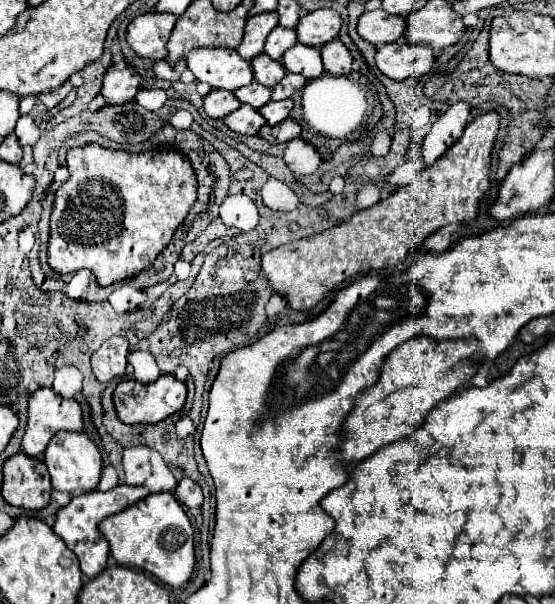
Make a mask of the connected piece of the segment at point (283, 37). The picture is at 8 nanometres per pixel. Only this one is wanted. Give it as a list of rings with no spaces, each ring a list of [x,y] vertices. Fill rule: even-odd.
[[[278,25],[268,35],[266,45],[264,45],[264,53],[274,59],[280,59],[284,55],[284,51],[294,45],[296,45],[296,29],[288,29],[288,27]]]

